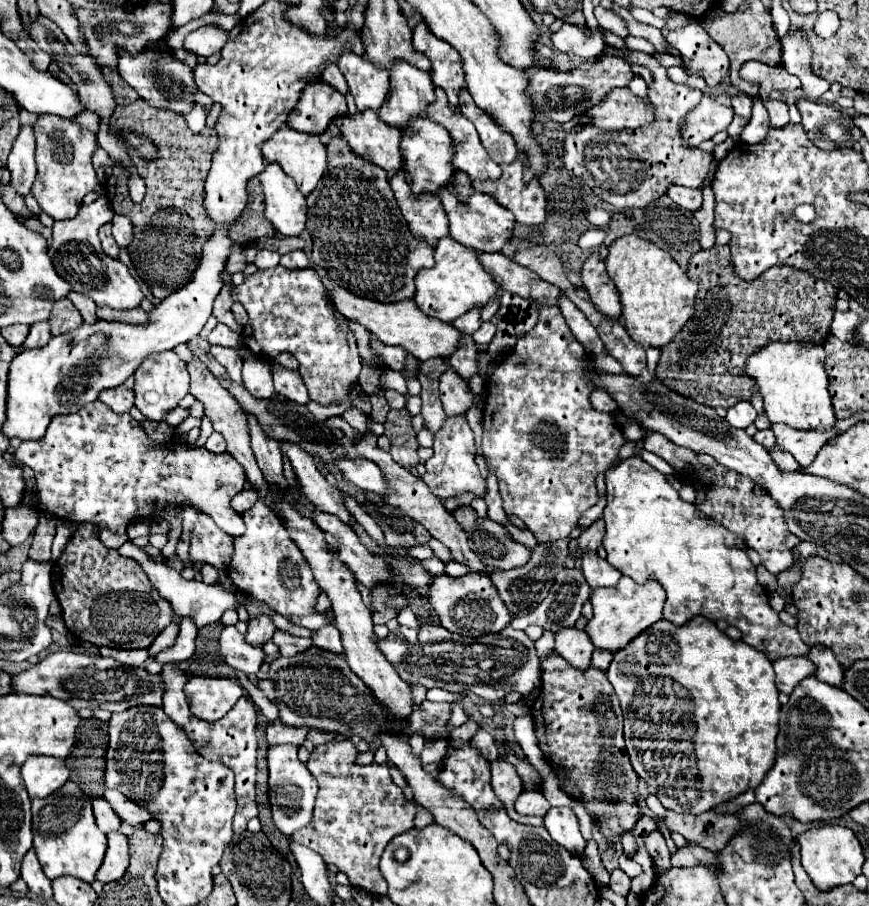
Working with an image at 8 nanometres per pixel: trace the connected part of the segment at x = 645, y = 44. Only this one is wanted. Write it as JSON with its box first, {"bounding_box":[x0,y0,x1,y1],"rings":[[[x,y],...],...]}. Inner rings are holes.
{"bounding_box":[625,37,655,55],"rings":[[[627,37],[625,43],[627,43],[627,47],[629,47],[631,51],[643,51],[643,53],[647,53],[647,55],[653,55],[653,53],[655,53],[655,47],[653,47],[647,39],[641,39],[641,37]]]}

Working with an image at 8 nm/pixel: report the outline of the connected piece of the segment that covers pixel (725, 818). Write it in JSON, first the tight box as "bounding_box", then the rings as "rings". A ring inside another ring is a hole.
{"bounding_box":[663,811,743,853],"rings":[[[669,811],[663,823],[671,829],[681,833],[689,843],[701,845],[713,853],[719,853],[727,841],[731,841],[731,833],[739,833],[743,829],[743,821],[735,815],[717,815],[715,811],[707,811],[701,815],[687,815],[687,813],[673,813]]]}

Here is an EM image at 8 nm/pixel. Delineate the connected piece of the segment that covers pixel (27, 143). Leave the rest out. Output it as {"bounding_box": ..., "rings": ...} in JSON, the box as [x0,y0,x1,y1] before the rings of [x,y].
{"bounding_box":[7,125,37,197],"rings":[[[23,125],[19,129],[19,137],[15,139],[15,145],[11,147],[7,167],[11,171],[11,185],[21,193],[23,197],[31,191],[31,185],[35,181],[37,169],[35,169],[35,137],[33,127]]]}

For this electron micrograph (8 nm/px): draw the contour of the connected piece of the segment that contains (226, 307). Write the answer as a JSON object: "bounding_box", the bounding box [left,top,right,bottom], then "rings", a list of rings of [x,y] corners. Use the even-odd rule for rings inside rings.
{"bounding_box":[213,285,241,331],"rings":[[[225,285],[225,287],[221,289],[215,305],[213,305],[213,315],[215,315],[215,319],[217,319],[219,323],[225,323],[225,325],[231,327],[233,331],[241,331],[241,327],[237,327],[235,319],[231,317],[231,303],[233,303],[233,299],[231,299],[231,285]]]}

